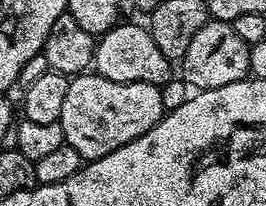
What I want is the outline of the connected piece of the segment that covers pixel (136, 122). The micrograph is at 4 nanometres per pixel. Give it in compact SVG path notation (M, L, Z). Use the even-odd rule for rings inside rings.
M89 70L68 81L66 99L62 101L60 125L64 142L74 146L85 162L97 160L126 142L134 142L164 117L162 94L159 87L146 82L110 82Z

